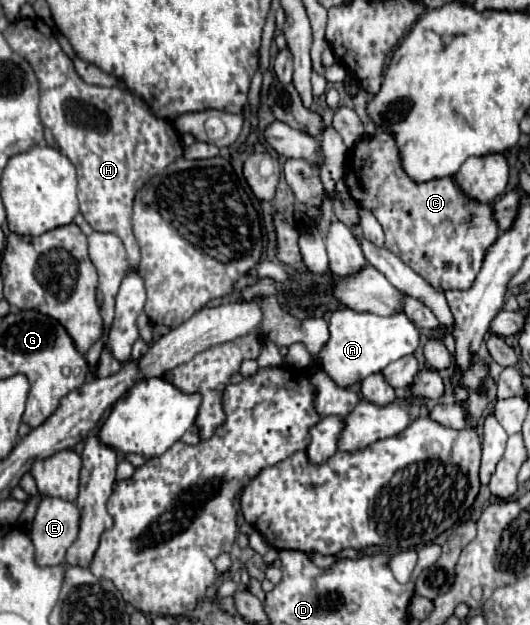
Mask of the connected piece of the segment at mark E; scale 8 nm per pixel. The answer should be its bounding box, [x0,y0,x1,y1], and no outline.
[29,496,81,566]

